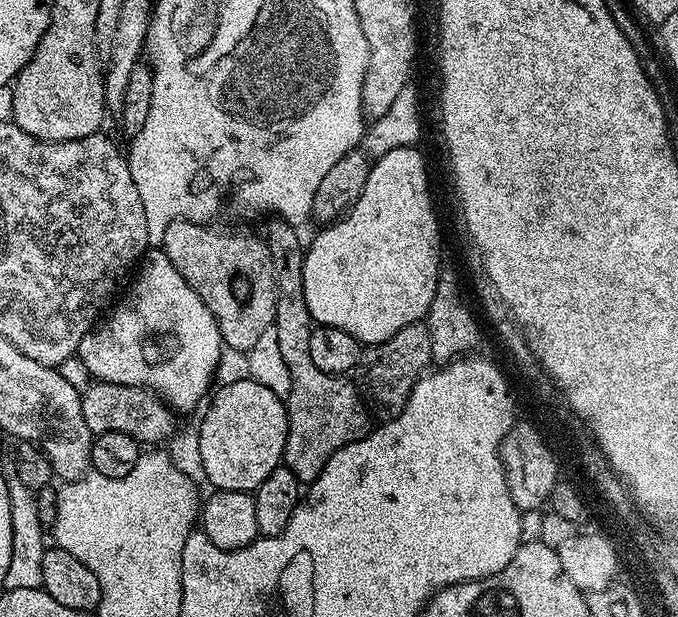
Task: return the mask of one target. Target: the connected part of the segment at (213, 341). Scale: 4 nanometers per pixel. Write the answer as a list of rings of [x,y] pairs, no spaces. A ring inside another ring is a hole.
[[[149,247],[135,269],[135,276],[136,281],[129,286],[112,317],[97,323],[82,338],[76,356],[93,381],[147,388],[174,410],[192,408],[209,395],[212,375],[220,364],[222,341],[218,322],[206,310],[206,302],[178,274],[174,262],[166,258],[163,247]]]

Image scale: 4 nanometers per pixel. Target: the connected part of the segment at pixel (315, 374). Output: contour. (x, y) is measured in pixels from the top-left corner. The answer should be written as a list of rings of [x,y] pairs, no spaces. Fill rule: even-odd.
[[[272,218],[268,233],[262,239],[270,250],[270,258],[276,275],[276,313],[272,326],[278,334],[278,347],[290,370],[290,394],[288,405],[288,433],[284,447],[283,467],[290,469],[301,485],[311,485],[322,474],[326,462],[342,446],[358,442],[370,431],[370,413],[361,397],[360,389],[347,375],[322,374],[310,359],[310,334],[314,321],[306,306],[302,290],[302,266],[305,245],[300,245],[297,225],[279,218]]]

